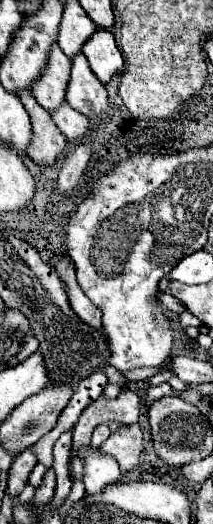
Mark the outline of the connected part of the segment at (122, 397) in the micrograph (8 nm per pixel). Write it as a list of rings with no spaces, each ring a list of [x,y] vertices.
[[[123,388],[121,394],[117,398],[105,398],[99,396],[93,404],[89,404],[77,426],[73,428],[73,442],[71,442],[71,460],[77,456],[79,448],[89,444],[89,436],[93,432],[93,428],[101,422],[119,422],[119,424],[133,424],[139,418],[139,410],[141,410],[141,396],[129,388]]]

